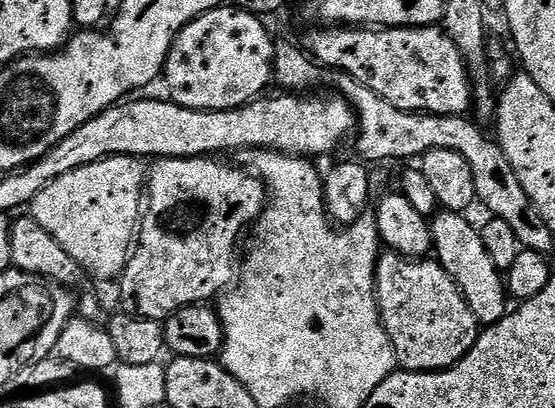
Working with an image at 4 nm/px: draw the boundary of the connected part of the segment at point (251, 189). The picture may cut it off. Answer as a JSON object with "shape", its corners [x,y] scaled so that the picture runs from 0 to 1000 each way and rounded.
{"shape":[[[285,387],[276,395],[277,414],[272,409],[267,422],[267,488],[252,532],[245,596],[216,679],[218,762],[297,789],[317,760],[341,745],[384,738],[423,694],[429,586],[436,566],[443,556],[449,561],[472,527],[472,512],[483,500],[483,473],[463,429],[443,424],[436,412],[420,412],[414,402],[398,402],[393,392],[398,390]]]}

